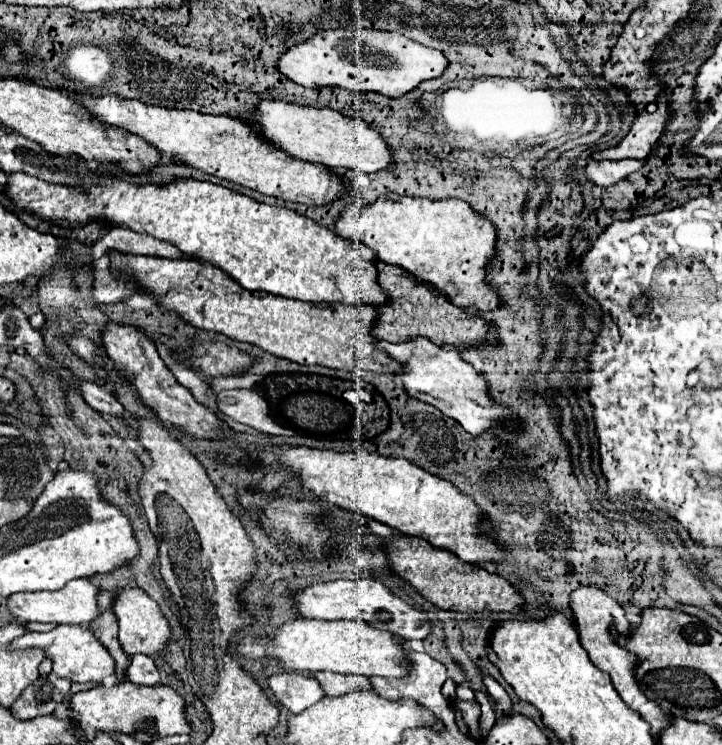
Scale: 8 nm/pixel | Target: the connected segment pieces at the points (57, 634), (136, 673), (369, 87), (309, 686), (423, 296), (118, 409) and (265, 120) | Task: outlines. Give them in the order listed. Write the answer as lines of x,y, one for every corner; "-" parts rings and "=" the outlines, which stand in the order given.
56,626
50,632
26,632
24,636
16,638
8,644
8,650
26,650
26,648
40,648
44,656
52,660
52,672
70,678
72,682
102,682
106,676
114,674
114,660
108,650
102,646
96,636
82,626
=
134,654
132,664
128,668
128,680
138,686
156,686
160,676
154,660
146,654
=
370,28
324,30
314,38
292,46
282,54
278,70
296,84
308,88
338,86
350,92
378,92
384,96
404,96
422,80
438,78
448,66
442,52
426,48
398,32
380,32
=
280,672
280,674
268,676
266,682
268,682
268,690
272,692
272,696
294,714
302,712
304,708
324,698
320,684
306,674
=
376,262
376,270
378,270
378,286
388,294
388,302
382,306
376,306
378,318
372,326
372,334
376,340
400,342
412,336
426,336
438,346
442,342
448,342
458,348
474,346
474,342
480,342
482,338
490,338
494,342
496,334
492,326
486,326
484,320
450,304
450,300
442,292
438,292
434,286
416,280
412,274
408,274
400,266
=
82,382
80,392
92,408
98,408
100,412
106,412
106,414
116,416
116,418
124,418
124,406
116,402
116,398
110,390
106,390
98,384
92,384
92,382
=
262,100
250,110
250,114
258,116
258,130
266,134
268,144
288,152
298,160
324,164
328,168
352,168
362,172
378,172
388,168
392,162
390,148
378,132
366,126
364,120
346,118
336,110
294,106
282,100

